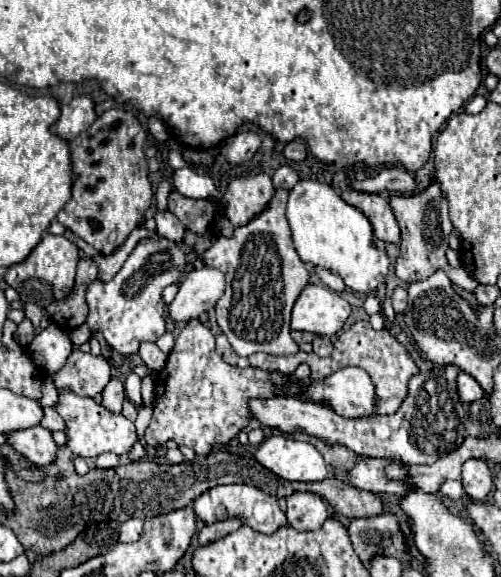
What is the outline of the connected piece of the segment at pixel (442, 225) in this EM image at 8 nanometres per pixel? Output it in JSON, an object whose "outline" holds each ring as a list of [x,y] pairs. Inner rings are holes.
{"outline":[[[434,179],[424,191],[414,195],[390,195],[390,205],[394,209],[394,215],[398,219],[398,225],[402,229],[402,241],[400,241],[400,257],[396,261],[396,277],[406,283],[416,283],[428,279],[436,269],[444,269],[454,285],[474,291],[476,281],[466,273],[464,269],[450,269],[444,253],[448,249],[448,239],[452,233],[452,223],[448,217],[448,199],[444,197],[444,191],[440,189],[438,179]]]}

